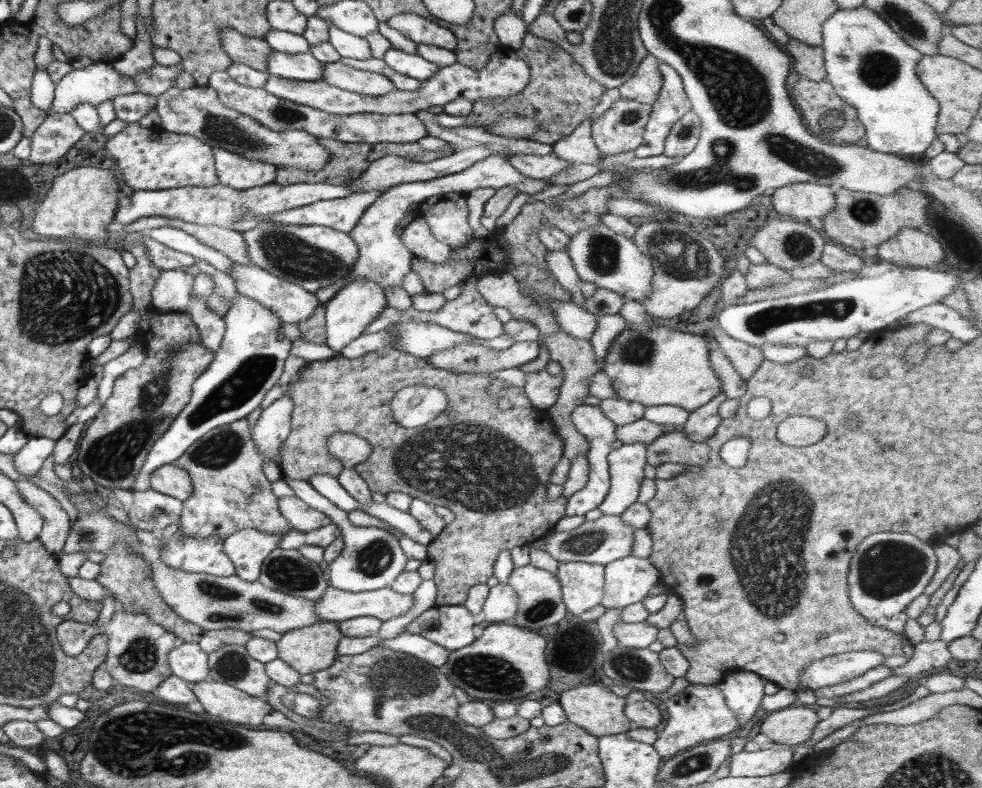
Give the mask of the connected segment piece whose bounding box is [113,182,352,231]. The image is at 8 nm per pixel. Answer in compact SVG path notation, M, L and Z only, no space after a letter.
M276 182L246 190L236 190L220 183L209 187L185 186L164 190L132 190L130 203L117 207L113 222L126 225L146 216L167 216L179 218L184 222L193 222L202 226L220 226L234 231L233 224L237 224L245 212L251 212L255 216L268 216L320 200L344 198L350 194L352 194L352 188L346 185L296 183L282 186Z

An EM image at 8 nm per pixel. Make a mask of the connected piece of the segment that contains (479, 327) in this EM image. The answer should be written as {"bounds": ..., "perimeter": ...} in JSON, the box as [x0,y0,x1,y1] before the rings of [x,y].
{"bounds":[363,276,505,341],"perimeter":[[[476,276],[468,278],[468,281],[464,281],[464,283],[460,284],[462,295],[456,297],[454,300],[446,300],[444,307],[434,312],[416,311],[414,308],[410,308],[407,312],[401,312],[388,305],[378,314],[378,318],[374,318],[374,322],[370,322],[370,324],[366,326],[366,329],[363,330],[363,334],[372,334],[373,332],[386,329],[392,322],[420,322],[420,324],[436,324],[443,328],[453,330],[454,332],[462,332],[475,336],[476,339],[484,341],[493,340],[505,332],[504,324],[494,316],[492,308],[482,299],[482,295],[480,295],[480,291],[478,291],[478,280],[480,280],[480,278]]]}

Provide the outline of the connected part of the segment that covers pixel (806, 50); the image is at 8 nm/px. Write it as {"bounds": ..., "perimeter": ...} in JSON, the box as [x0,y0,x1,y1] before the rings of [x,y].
{"bounds":[785,38,827,82],"perimeter":[[[792,38],[785,45],[791,57],[793,69],[800,78],[813,82],[825,81],[827,72],[821,46],[812,46]]]}

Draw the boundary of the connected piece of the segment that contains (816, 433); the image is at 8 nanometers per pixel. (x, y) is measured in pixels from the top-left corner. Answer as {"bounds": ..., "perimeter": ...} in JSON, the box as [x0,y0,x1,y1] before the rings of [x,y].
{"bounds":[777,416,826,447],"perimeter":[[[789,416],[777,426],[780,442],[792,447],[806,447],[816,444],[826,434],[826,424],[810,416]]]}

